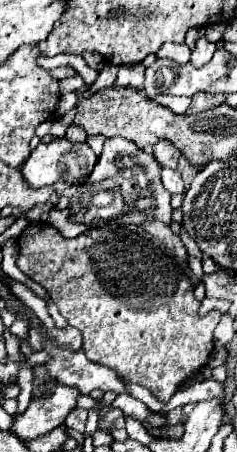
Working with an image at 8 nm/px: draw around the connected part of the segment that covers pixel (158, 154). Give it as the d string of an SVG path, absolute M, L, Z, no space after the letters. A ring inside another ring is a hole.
M167 139L159 141L153 145L153 155L155 159L159 161L161 167L169 167L169 169L175 169L177 163L179 163L179 157L181 157L181 151Z

